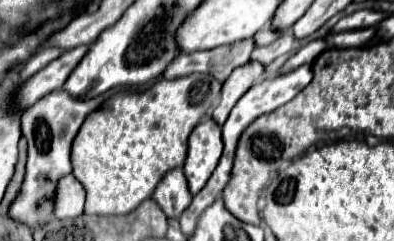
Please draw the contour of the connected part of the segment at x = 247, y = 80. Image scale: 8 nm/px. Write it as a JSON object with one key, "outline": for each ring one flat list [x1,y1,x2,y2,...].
{"outline":[[246,62,244,66,238,66,236,70,232,70,232,74,226,78,226,82,222,84,222,98,218,108,214,108,212,112,212,120,216,124,224,124,232,106,254,86,254,82,262,76,264,66,260,62]]}

